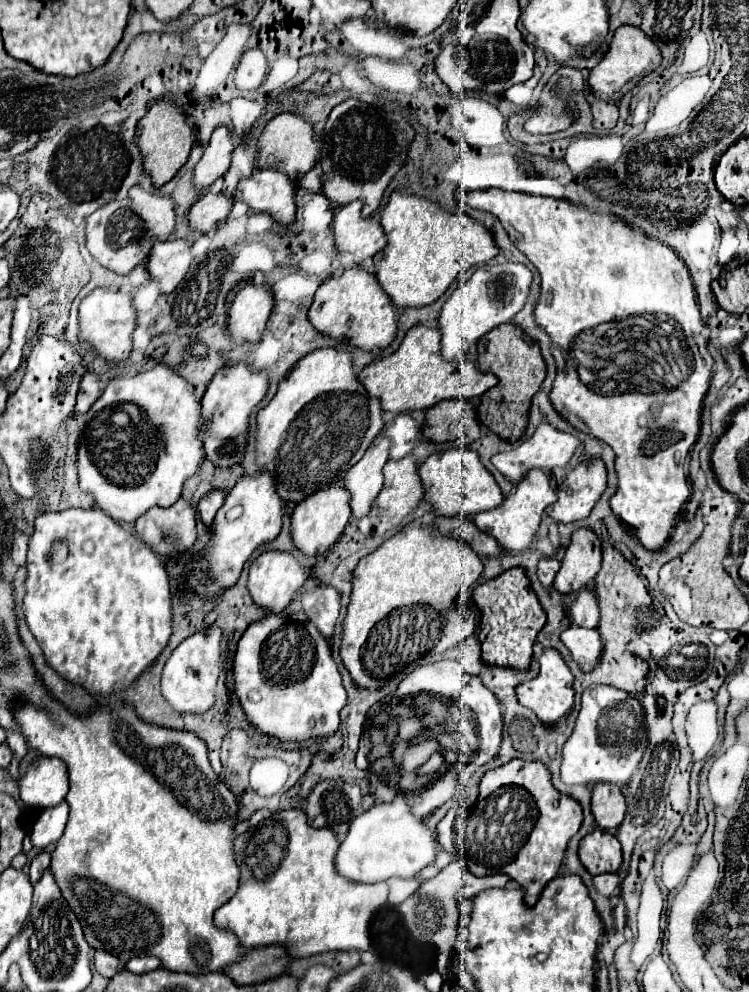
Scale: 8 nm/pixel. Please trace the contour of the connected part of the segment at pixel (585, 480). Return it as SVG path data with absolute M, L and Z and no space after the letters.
M588 458L568 472L566 482L558 490L558 500L550 508L546 508L546 514L560 524L582 520L590 514L604 490L604 462L600 458Z

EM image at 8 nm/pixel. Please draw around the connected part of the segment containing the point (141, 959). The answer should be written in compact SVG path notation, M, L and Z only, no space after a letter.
M138 956L138 958L132 958L126 968L130 972L136 972L136 974L144 974L144 972L150 972L150 970L156 970L160 968L162 962L156 958L156 956Z

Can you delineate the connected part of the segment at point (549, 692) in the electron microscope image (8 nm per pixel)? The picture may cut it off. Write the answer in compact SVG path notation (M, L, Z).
M546 648L542 658L540 658L540 672L538 672L538 676L534 680L524 682L524 684L520 684L516 688L518 702L522 706L530 708L538 716L538 720L542 720L542 724L552 726L560 718L564 718L572 710L572 706L574 706L574 686L572 686L572 682L574 682L574 676L572 676L570 668L566 666L566 662L562 660L560 652L554 650L554 648Z

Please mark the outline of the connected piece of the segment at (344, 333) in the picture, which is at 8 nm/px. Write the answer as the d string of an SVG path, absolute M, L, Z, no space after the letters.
M362 268L344 270L342 276L328 278L314 296L314 302L308 310L310 324L330 336L330 338L348 338L348 342L360 350L386 348L396 334L396 308L392 306L388 294L380 288L376 276Z

